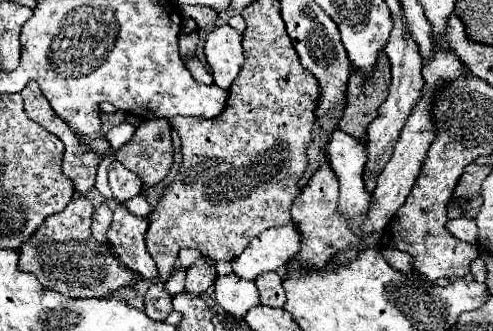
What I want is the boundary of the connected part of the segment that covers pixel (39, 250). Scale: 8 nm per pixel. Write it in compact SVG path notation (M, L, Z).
M75 196L63 212L47 216L39 230L23 242L19 254L21 268L35 274L45 288L57 290L71 298L103 298L115 288L133 286L141 276L123 268L111 256L111 250L103 248L91 236L91 212L91 200L85 196Z

